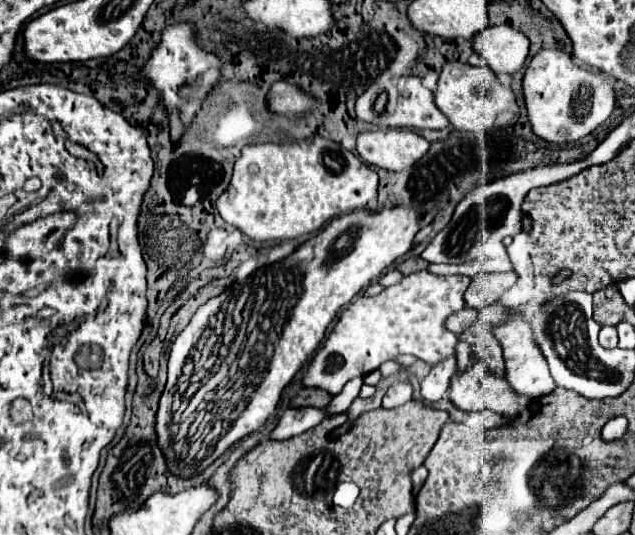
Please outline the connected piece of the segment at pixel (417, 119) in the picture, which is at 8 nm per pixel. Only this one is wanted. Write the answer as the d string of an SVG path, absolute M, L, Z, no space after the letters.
M419 76L399 78L399 100L393 114L377 114L373 104L365 102L365 94L357 100L357 114L361 120L373 122L377 126L413 128L413 130L441 130L449 120L433 102L433 92L429 92Z

